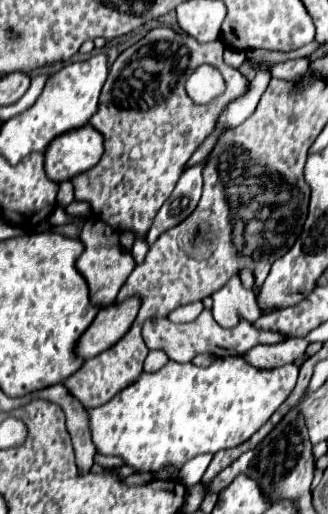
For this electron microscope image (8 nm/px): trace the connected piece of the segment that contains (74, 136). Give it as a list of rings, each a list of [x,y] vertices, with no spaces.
[[[90,124],[68,130],[56,136],[44,152],[46,174],[56,182],[70,180],[72,176],[96,166],[102,152],[102,134]]]

